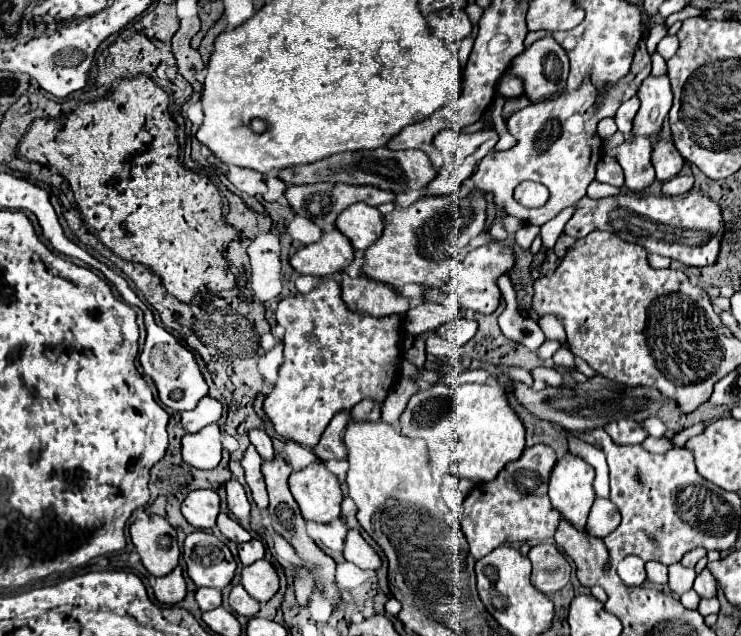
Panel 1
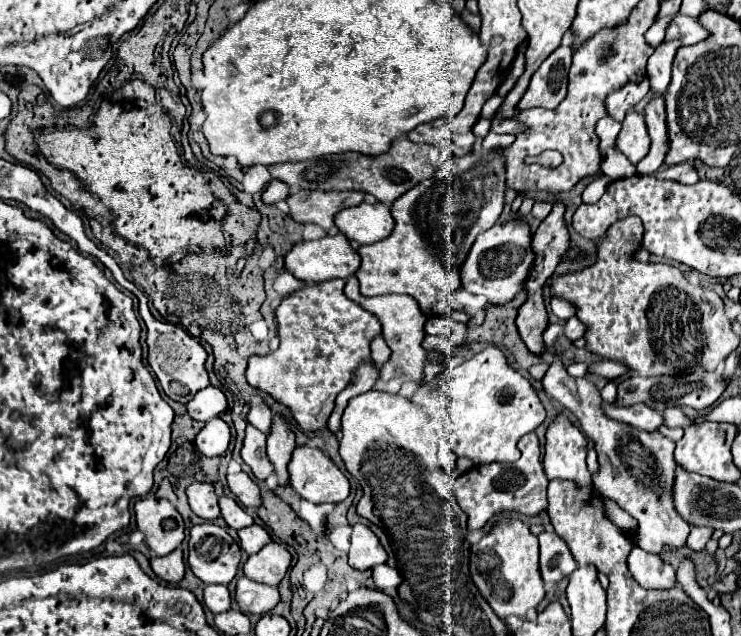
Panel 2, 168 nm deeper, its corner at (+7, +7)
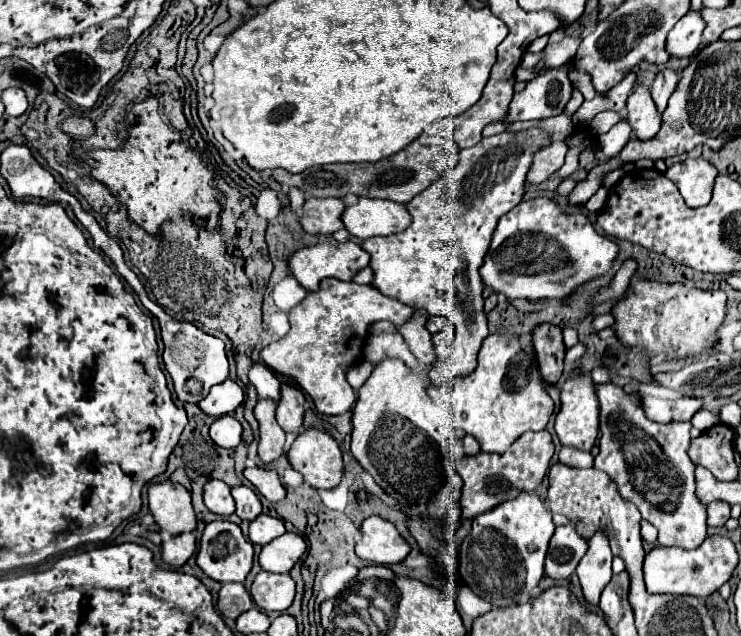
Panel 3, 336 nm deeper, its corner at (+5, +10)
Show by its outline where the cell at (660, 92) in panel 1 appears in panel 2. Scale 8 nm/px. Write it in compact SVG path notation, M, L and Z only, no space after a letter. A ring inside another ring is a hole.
M669 41L661 43L655 53L649 57L647 63L647 77L651 81L651 89L655 93L665 93L667 85L671 81L671 65L677 49L681 47L681 41Z

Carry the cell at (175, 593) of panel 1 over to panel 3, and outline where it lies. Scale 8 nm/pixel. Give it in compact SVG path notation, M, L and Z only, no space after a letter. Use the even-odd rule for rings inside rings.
M195 532L181 534L181 536L175 536L175 538L169 538L163 542L161 558L171 568L179 568L193 556L195 548L197 548L195 546Z

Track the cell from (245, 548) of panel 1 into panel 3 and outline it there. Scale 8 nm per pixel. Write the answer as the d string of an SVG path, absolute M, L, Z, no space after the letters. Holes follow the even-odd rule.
M259 514L251 524L249 524L249 540L253 544L267 544L271 542L273 538L281 536L285 532L285 526L283 526L283 520L279 518L273 518L273 516L265 516L265 514Z

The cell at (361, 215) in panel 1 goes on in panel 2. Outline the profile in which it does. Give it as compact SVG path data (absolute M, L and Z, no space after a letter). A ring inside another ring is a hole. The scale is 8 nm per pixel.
M361 203L357 207L343 209L335 215L335 225L339 233L343 233L349 241L357 241L361 245L377 243L383 237L389 237L393 231L393 215L391 207L383 203Z

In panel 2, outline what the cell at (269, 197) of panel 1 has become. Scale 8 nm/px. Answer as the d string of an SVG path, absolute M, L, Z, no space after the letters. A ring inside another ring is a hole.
M271 181L267 185L267 189L263 191L263 201L265 203L279 203L279 201L285 201L289 197L289 193L291 193L289 185L285 185L281 181Z

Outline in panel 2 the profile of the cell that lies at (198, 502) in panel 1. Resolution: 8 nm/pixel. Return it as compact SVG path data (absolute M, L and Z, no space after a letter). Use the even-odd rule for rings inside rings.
M193 483L189 489L187 489L187 497L189 497L189 505L191 505L191 511L203 519L217 519L221 515L221 509L219 509L219 497L215 493L215 487L209 485L209 483Z

